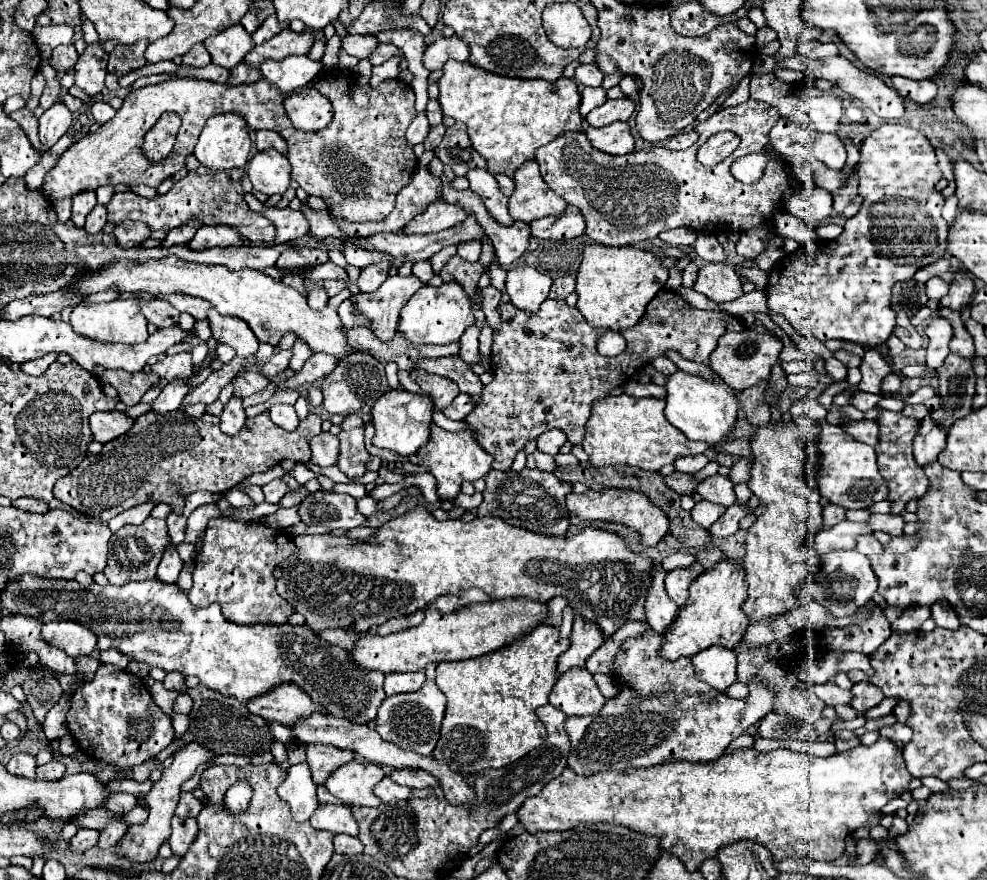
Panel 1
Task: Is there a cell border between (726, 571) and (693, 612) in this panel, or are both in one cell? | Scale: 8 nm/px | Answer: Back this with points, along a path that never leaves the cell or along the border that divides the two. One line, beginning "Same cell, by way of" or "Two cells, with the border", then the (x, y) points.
Same cell, by way of (717, 595)

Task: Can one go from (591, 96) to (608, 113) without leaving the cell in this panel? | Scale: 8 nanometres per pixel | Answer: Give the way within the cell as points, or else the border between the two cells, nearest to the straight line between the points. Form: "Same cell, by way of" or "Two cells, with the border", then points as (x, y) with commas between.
Two cells, with the border (585, 119), (588, 116), (588, 113), (592, 111), (592, 109), (595, 109), (596, 107), (603, 105), (607, 101), (607, 99)

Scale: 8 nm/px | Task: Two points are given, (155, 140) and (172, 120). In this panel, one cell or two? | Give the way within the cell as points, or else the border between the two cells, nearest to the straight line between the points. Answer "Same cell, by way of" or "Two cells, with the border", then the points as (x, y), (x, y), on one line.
Same cell, by way of (165, 128)

